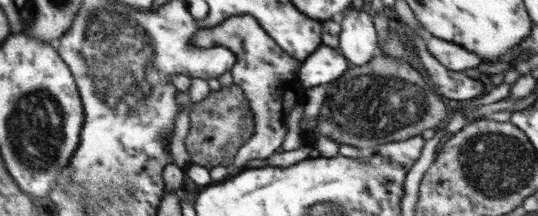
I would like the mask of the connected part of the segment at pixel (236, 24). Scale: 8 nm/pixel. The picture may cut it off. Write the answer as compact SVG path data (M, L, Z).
M232 16L212 29L200 29L192 41L199 49L210 47L226 47L236 57L236 64L230 73L234 85L238 85L248 101L249 111L254 116L256 127L254 134L246 144L240 146L231 165L231 173L246 170L246 162L251 159L268 159L276 149L282 147L282 142L288 130L288 116L291 114L294 100L294 90L302 86L298 75L300 65L298 60L283 51L268 32L252 16Z

